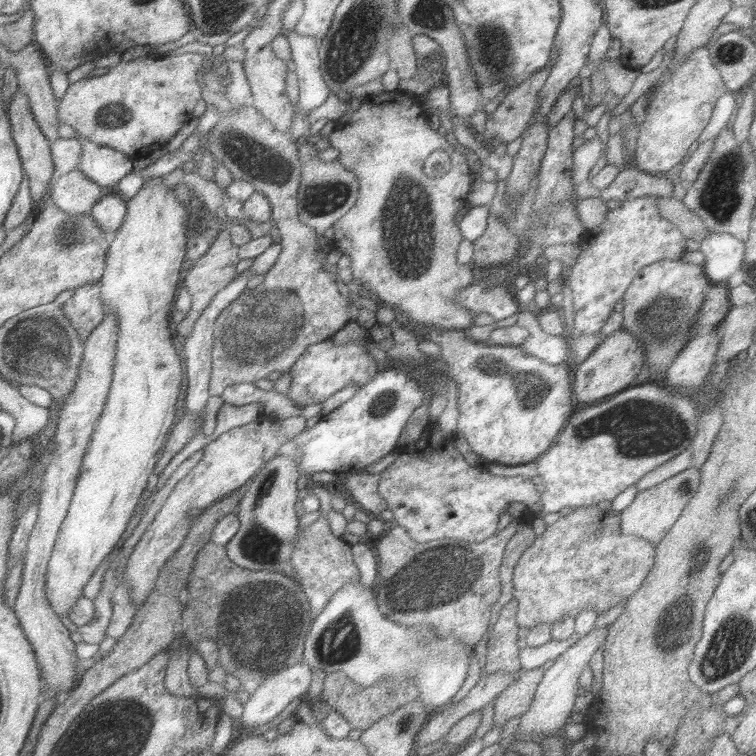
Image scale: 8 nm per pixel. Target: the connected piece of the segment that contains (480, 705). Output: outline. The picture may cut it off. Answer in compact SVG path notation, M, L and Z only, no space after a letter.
M517 670L515 674L495 674L495 676L489 676L485 674L481 678L481 682L469 692L467 698L463 698L461 702L457 702L455 706L447 706L443 708L441 712L433 714L431 720L427 722L427 726L423 728L423 732L419 732L419 742L417 746L433 746L437 742L443 742L445 736L467 716L475 714L475 712L481 712L485 706L489 706L491 702L495 702L503 690L507 686L511 686L519 674L523 670Z

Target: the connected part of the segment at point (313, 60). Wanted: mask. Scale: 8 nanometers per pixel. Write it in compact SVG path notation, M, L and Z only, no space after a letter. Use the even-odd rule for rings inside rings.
M287 26L283 28L281 36L285 36L291 44L291 54L293 54L293 68L299 74L299 82L301 82L301 100L297 104L299 110L303 110L301 114L297 114L295 118L295 126L293 126L293 136L297 138L297 142L303 142L309 136L309 126L303 118L307 116L307 112L311 112L313 108L319 108L327 98L333 96L333 90L329 88L329 84L325 82L323 76L323 60L321 60L321 40L313 38L313 36L303 36L297 30L287 30Z

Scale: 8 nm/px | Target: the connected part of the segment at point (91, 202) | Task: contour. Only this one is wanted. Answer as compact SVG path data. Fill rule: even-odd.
M73 170L65 174L53 188L53 202L71 216L93 214L95 204L111 194L111 190L101 188L91 174L83 170Z

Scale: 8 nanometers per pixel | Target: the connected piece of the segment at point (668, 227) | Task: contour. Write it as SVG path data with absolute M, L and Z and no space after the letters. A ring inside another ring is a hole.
M641 196L623 200L619 208L607 212L601 226L587 230L587 234L579 242L581 252L577 256L577 262L571 266L571 274L565 280L571 290L575 310L575 324L563 334L567 350L571 352L569 366L573 368L573 372L591 352L595 352L599 344L603 344L605 336L601 338L599 332L637 272L649 264L663 260L679 262L685 256L687 240L673 224L659 216L655 198L657 196Z

